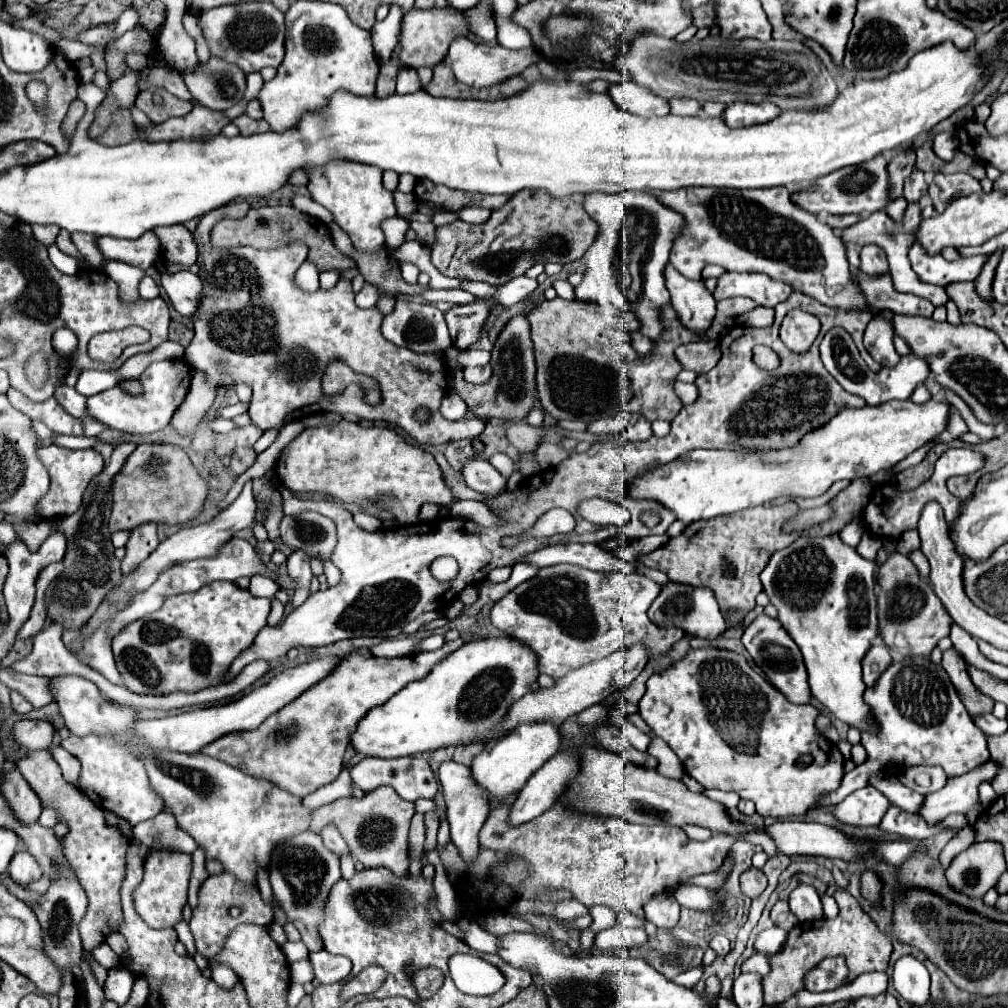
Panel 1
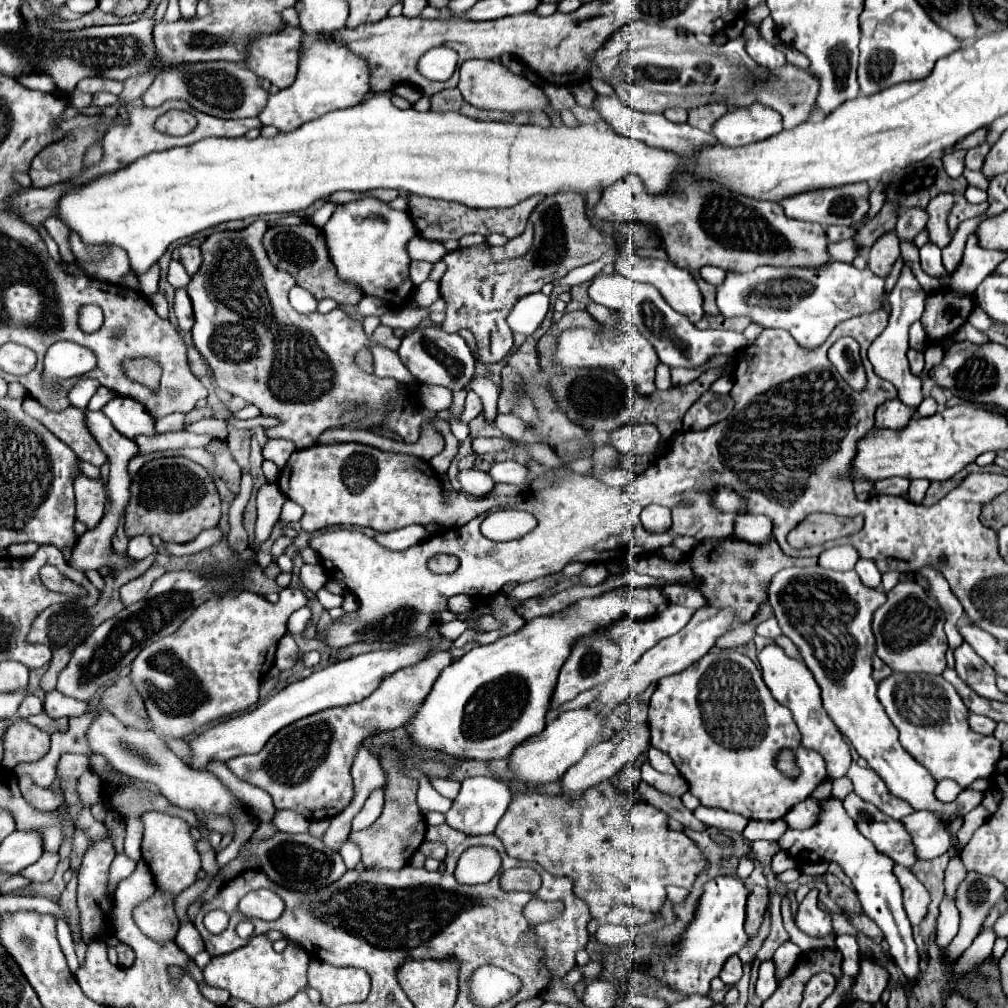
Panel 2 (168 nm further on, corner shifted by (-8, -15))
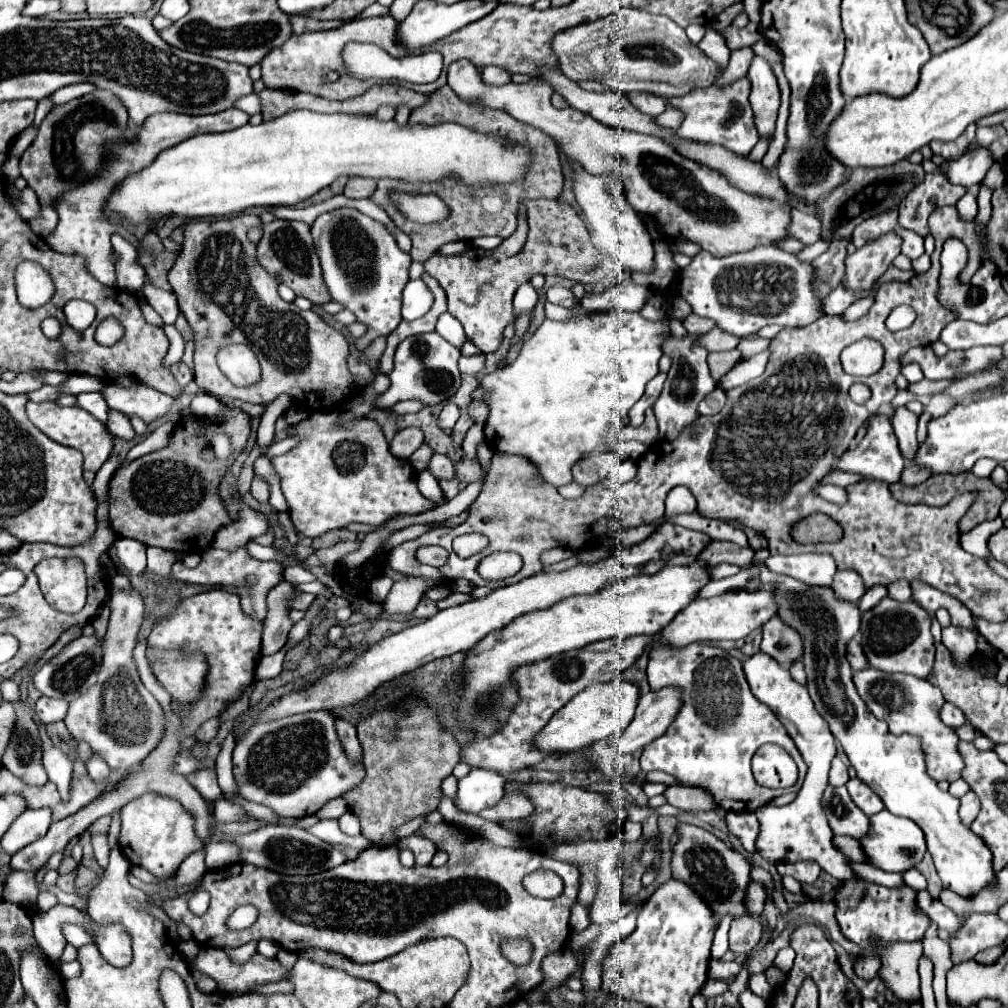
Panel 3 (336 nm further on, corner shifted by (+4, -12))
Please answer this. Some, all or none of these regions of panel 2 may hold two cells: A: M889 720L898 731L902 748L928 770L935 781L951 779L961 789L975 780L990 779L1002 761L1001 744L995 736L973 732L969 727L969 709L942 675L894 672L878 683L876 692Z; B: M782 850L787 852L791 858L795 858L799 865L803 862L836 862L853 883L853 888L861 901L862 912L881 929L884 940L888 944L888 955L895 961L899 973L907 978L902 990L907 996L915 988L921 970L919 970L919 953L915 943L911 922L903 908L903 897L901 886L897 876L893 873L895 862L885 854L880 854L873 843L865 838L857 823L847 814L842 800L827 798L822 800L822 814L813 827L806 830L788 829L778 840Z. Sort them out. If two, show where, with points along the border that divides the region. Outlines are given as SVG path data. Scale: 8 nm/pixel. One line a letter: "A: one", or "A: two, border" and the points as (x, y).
A: one
B: one

